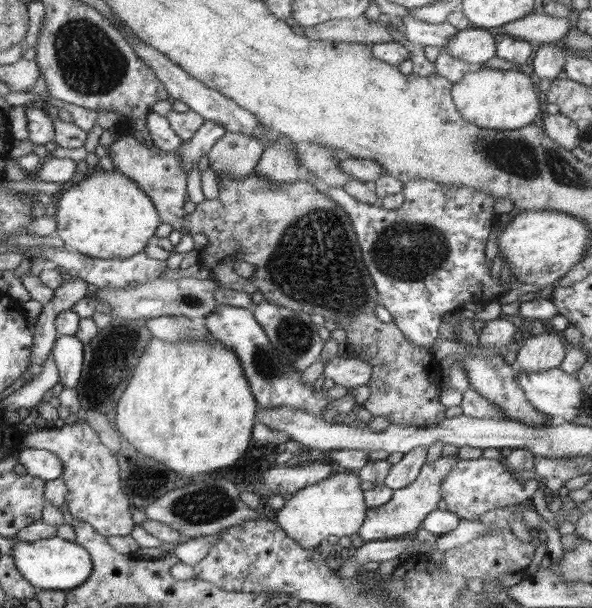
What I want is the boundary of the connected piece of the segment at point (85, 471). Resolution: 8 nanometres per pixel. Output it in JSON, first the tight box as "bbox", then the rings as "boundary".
{"bbox":[18,418,134,537],"boundary":[[[81,418],[68,420],[60,427],[44,427],[32,430],[21,439],[18,450],[40,448],[55,453],[63,461],[64,484],[68,486],[65,503],[71,515],[78,521],[90,524],[104,537],[130,535],[134,529],[134,521],[130,515],[128,497],[122,493],[120,487],[120,468],[116,457],[106,449],[96,429]]]}

